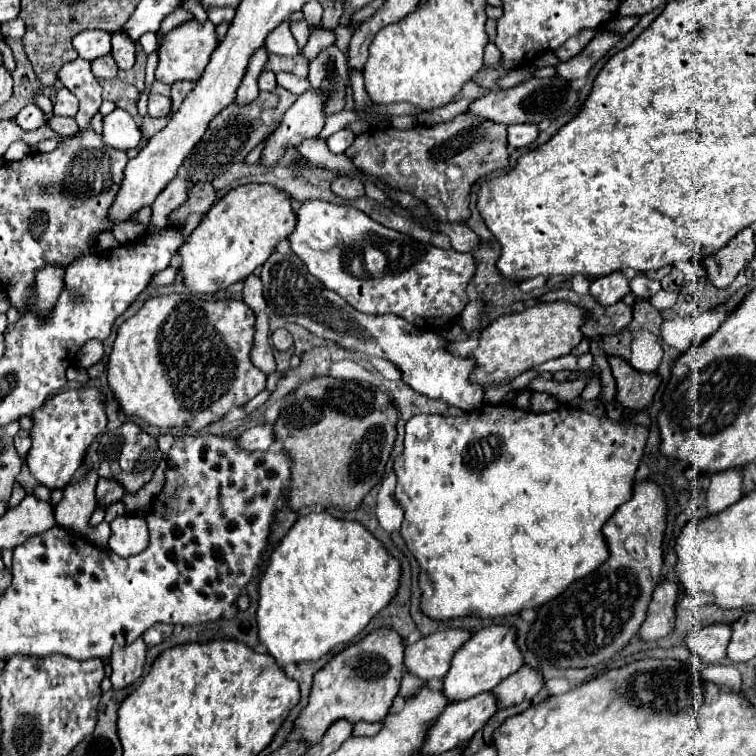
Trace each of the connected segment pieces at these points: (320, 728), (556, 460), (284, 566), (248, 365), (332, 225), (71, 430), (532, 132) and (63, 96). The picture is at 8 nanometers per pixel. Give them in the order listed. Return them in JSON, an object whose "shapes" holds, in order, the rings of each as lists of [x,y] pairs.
{"shapes":[[[[374,629],[362,641],[352,643],[346,649],[342,649],[340,653],[336,653],[316,673],[308,705],[294,719],[294,731],[302,731],[302,741],[306,745],[316,745],[324,737],[326,729],[338,719],[346,719],[350,723],[358,723],[358,721],[376,723],[376,721],[382,721],[386,717],[390,705],[392,705],[392,699],[398,693],[402,673],[404,673],[404,643],[402,643],[402,637],[398,637],[398,633],[392,631],[392,629]]],[[[508,403],[502,405],[484,405],[464,417],[444,417],[444,415],[414,415],[406,423],[406,439],[404,451],[394,461],[394,471],[398,477],[396,485],[396,501],[404,509],[404,523],[400,527],[400,535],[406,541],[406,547],[416,557],[418,565],[428,577],[422,577],[420,591],[420,611],[436,621],[448,621],[456,617],[480,617],[494,619],[516,615],[522,609],[536,609],[550,599],[558,597],[570,583],[586,577],[594,569],[598,569],[608,559],[608,545],[602,535],[602,525],[608,517],[632,497],[632,479],[636,467],[640,463],[644,445],[646,445],[648,429],[642,425],[622,425],[614,423],[608,417],[596,417],[574,405],[560,405],[550,413],[532,413]]],[[[312,511],[290,527],[284,539],[274,547],[266,571],[258,585],[258,639],[274,657],[278,667],[288,663],[316,661],[338,645],[348,645],[368,621],[384,609],[394,597],[400,581],[400,563],[382,547],[382,543],[356,521],[334,519],[326,511]]],[[[172,293],[172,295],[158,295],[158,297],[150,297],[142,309],[126,319],[120,327],[118,327],[118,335],[116,335],[116,341],[114,341],[114,347],[112,347],[112,353],[110,353],[110,359],[108,359],[108,387],[114,395],[114,399],[118,401],[120,409],[124,415],[136,415],[140,417],[142,421],[146,421],[148,425],[152,427],[164,427],[164,429],[170,429],[170,427],[190,427],[190,429],[204,429],[206,425],[218,421],[220,417],[224,417],[232,407],[242,407],[244,403],[248,403],[254,395],[258,395],[264,385],[266,385],[266,375],[256,369],[250,361],[250,349],[252,349],[252,343],[254,343],[254,321],[256,321],[256,315],[254,311],[244,303],[244,301],[200,301],[200,299],[182,299],[180,293]]],[[[306,199],[296,209],[296,229],[290,233],[288,241],[292,253],[296,253],[304,261],[308,271],[316,279],[320,279],[326,289],[336,291],[342,299],[346,299],[354,309],[362,313],[394,313],[414,325],[418,325],[418,319],[438,319],[442,323],[448,323],[456,319],[468,303],[466,285],[476,269],[476,261],[472,261],[474,257],[470,253],[420,243],[404,233],[376,223],[356,207],[334,205],[320,199]]],[[[94,387],[66,389],[32,411],[32,447],[26,455],[30,473],[50,489],[64,489],[80,469],[86,449],[106,429],[104,399]]],[[[508,125],[508,147],[528,147],[538,137],[536,125]]],[[[58,89],[56,97],[54,97],[54,115],[66,115],[66,117],[74,117],[78,109],[78,101],[76,97],[66,89]]]]}

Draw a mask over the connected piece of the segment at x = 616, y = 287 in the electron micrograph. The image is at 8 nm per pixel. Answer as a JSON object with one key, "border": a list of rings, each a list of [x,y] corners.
{"border":[[[616,271],[606,277],[600,277],[590,283],[590,295],[600,303],[600,305],[614,305],[618,303],[626,293],[630,293],[628,279],[624,273]]]}

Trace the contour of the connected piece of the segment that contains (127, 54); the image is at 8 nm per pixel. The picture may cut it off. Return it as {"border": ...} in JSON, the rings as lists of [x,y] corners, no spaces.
{"border":[[[122,29],[112,35],[112,57],[116,57],[120,69],[130,69],[134,65],[134,49],[136,43]]]}

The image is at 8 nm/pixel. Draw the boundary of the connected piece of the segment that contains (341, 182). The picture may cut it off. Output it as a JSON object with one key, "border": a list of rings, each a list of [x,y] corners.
{"border":[[[338,177],[336,181],[332,181],[330,185],[332,193],[342,197],[342,199],[356,199],[364,195],[364,187],[358,179],[348,179],[348,177]]]}

